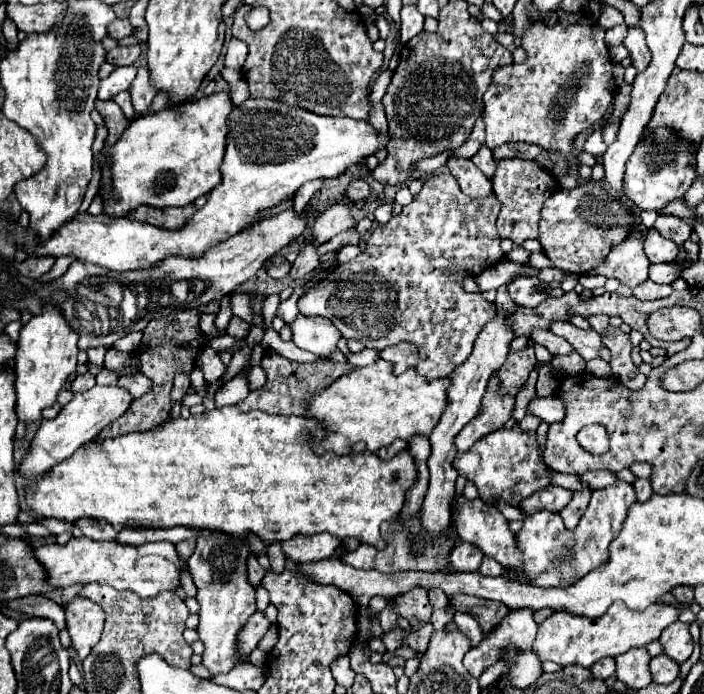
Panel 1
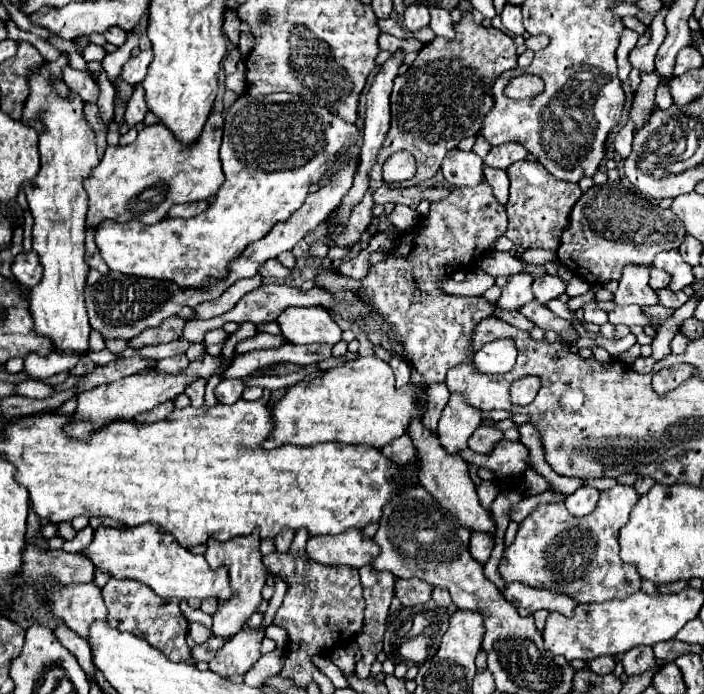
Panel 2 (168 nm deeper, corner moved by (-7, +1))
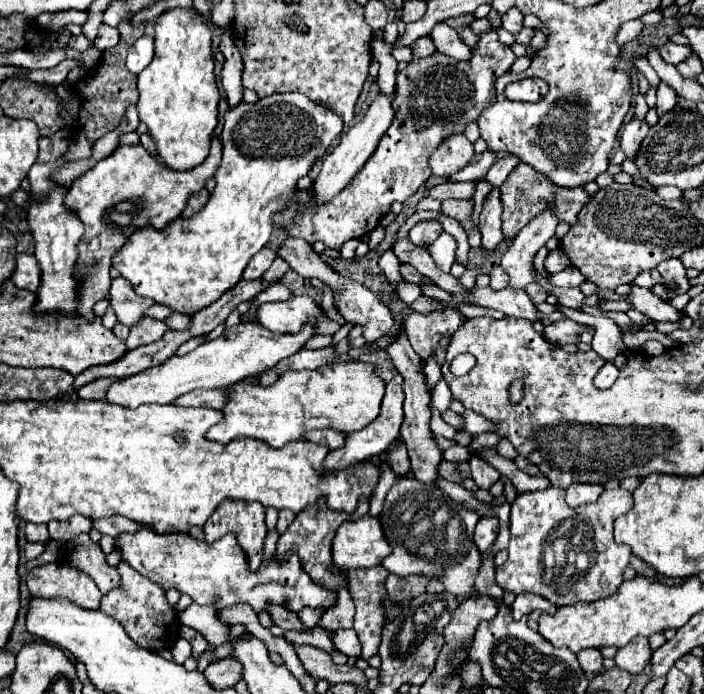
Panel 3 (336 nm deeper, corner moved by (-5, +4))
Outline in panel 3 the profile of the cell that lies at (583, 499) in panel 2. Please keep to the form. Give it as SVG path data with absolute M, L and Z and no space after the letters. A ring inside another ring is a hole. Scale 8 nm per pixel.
M576 483L576 485L570 485L566 489L566 503L570 507L580 507L580 505L586 505L586 503L594 503L600 497L602 491L604 491L604 487L600 487L600 485L588 485L588 483L578 485Z

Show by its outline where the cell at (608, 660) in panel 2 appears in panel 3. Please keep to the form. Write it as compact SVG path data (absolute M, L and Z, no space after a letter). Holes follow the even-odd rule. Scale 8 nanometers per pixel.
M584 649L578 655L578 661L586 673L600 673L604 669L604 657L600 649Z

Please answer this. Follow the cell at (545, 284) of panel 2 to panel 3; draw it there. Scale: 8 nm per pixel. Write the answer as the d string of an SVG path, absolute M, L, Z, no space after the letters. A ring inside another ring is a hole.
M570 265L570 267L566 267L564 271L550 275L548 281L550 281L552 287L578 287L578 285L580 285L582 281L586 281L586 279L584 279L584 275L582 275L574 265Z

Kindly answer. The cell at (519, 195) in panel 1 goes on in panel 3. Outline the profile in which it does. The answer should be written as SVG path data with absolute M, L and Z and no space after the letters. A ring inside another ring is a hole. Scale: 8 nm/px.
M518 163L510 171L510 175L504 181L504 185L500 187L500 191L502 191L502 203L504 203L502 231L504 231L506 239L516 237L516 233L524 225L528 225L528 221L532 221L536 215L540 215L544 209L548 209L548 205L554 207L554 213L556 213L558 221L574 225L576 223L576 215L580 213L584 203L588 203L588 199L590 199L590 195L582 187L574 187L574 189L558 187L548 177L544 177L544 173L532 169L532 165L528 165L528 163Z

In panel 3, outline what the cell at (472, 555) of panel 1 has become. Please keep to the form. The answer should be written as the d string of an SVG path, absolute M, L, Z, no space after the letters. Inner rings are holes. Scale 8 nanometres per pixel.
M480 519L480 521L478 521L476 531L474 531L474 541L476 541L480 553L484 553L484 551L490 549L490 545L492 545L494 539L496 539L496 535L498 535L498 525L496 525L496 521L492 521L492 519Z

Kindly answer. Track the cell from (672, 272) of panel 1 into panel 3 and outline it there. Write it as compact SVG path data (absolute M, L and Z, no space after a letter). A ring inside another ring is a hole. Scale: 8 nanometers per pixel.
M652 269L652 271L644 271L644 273L640 273L638 277L636 277L636 285L640 285L640 287L648 287L648 289L652 289L656 283L660 281L660 273L658 273L658 269Z

